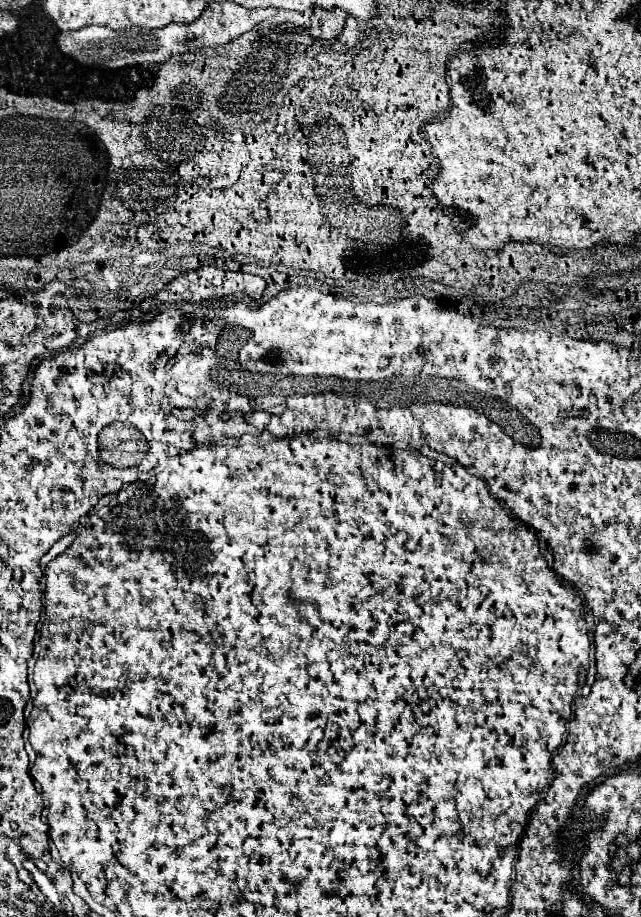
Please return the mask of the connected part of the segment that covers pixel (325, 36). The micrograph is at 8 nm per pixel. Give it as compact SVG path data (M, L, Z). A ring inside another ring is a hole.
M340 8L333 10L315 10L311 16L311 26L309 26L309 36L313 40L333 40L337 38L343 28L347 13Z

